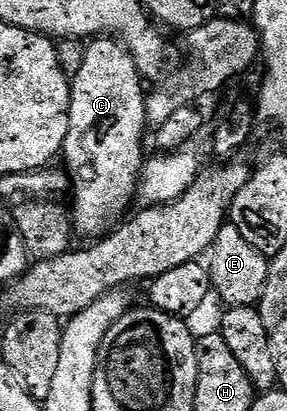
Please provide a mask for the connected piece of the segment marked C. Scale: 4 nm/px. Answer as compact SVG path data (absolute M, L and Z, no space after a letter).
M98 36L85 47L84 60L70 83L68 132L64 136L60 155L61 161L66 161L64 169L70 175L72 195L74 194L72 226L77 233L79 230L82 234L94 234L90 236L105 235L123 217L121 214L129 206L130 198L132 202L135 197L144 165L142 137L145 134L147 137L148 134L146 94L142 85L144 79L136 68L134 58L121 41L110 36Z

